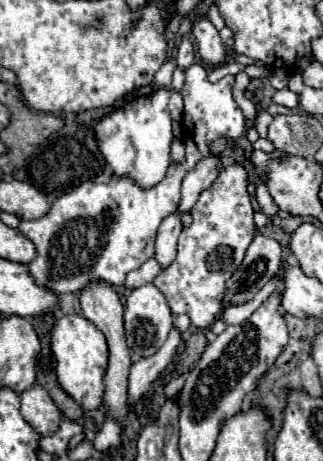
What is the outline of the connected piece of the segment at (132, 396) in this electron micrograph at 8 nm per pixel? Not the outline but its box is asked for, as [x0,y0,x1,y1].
[127,330,183,408]

